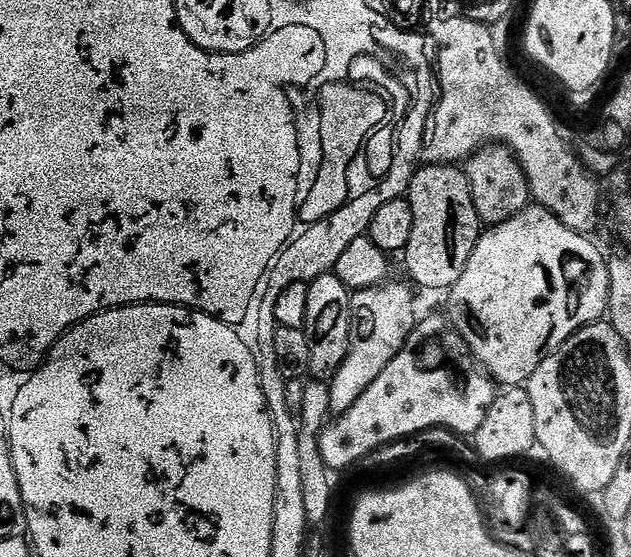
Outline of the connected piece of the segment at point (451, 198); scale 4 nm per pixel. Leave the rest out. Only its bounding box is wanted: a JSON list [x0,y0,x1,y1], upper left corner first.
[406,164,482,290]

